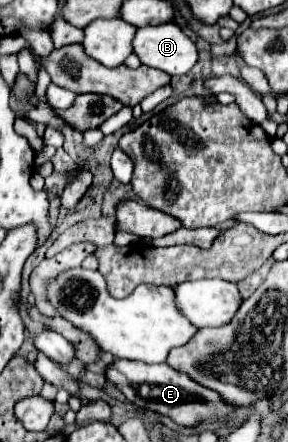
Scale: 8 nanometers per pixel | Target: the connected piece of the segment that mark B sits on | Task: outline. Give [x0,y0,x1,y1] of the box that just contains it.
[133,23,197,77]

